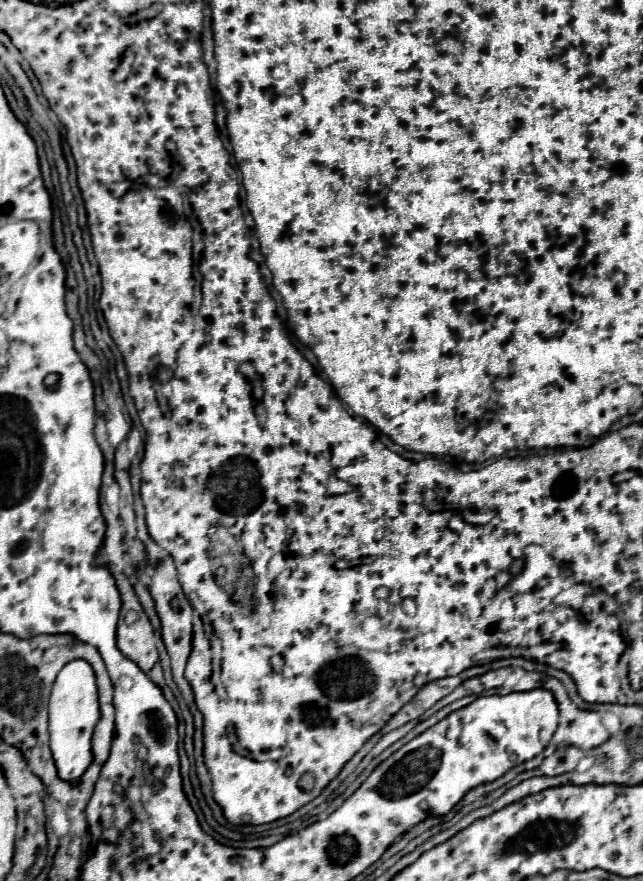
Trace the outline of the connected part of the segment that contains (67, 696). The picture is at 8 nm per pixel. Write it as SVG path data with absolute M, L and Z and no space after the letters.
M70 661L56 677L50 705L48 705L48 733L50 733L50 751L58 769L58 777L70 785L78 785L92 757L92 733L96 723L100 721L100 703L98 689L92 667L82 661Z

